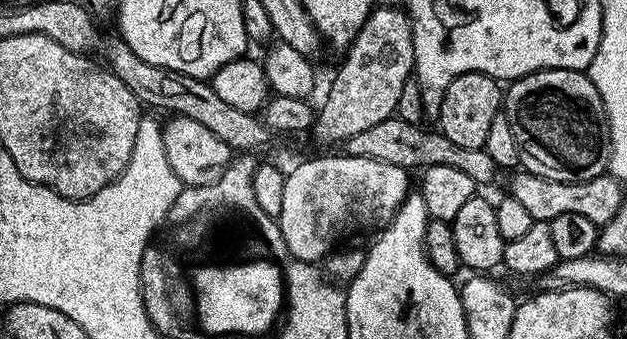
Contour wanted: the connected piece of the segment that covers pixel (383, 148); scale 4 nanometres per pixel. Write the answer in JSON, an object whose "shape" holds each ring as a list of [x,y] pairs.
{"shape":[[[392,117],[381,121],[381,125],[373,125],[365,133],[356,133],[355,136],[343,140],[341,144],[342,154],[349,157],[369,157],[373,161],[385,161],[389,165],[397,165],[404,169],[419,167],[426,169],[433,165],[453,165],[453,169],[461,169],[461,173],[466,173],[468,177],[473,177],[476,185],[491,183],[501,169],[489,157],[489,153],[483,149],[464,149],[454,141],[449,141],[438,130],[422,131],[422,126],[405,123],[398,117]]]}

